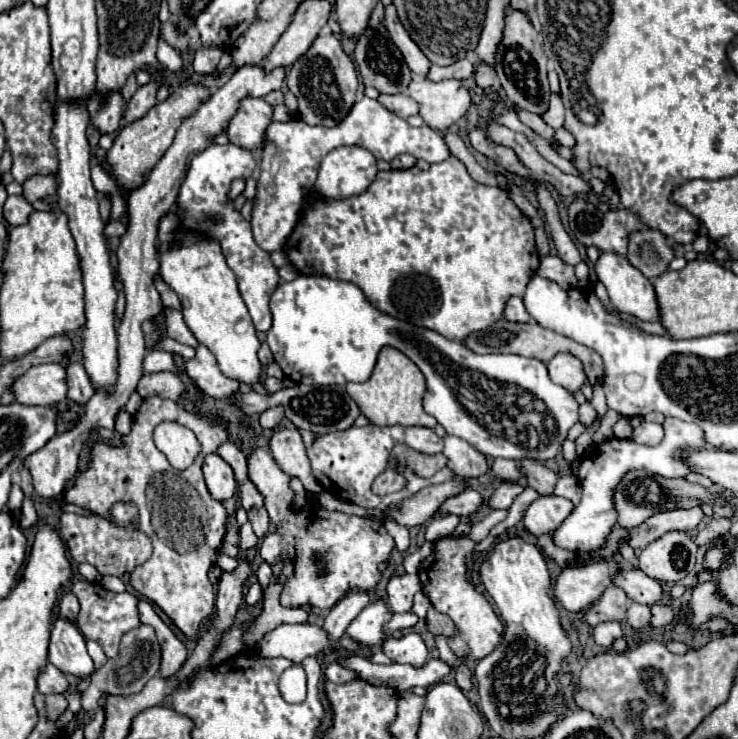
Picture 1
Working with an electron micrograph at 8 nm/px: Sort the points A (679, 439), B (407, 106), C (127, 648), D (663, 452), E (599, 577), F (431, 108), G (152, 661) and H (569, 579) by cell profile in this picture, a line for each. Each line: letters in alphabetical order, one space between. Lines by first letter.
A D
B
C G
E H
F

